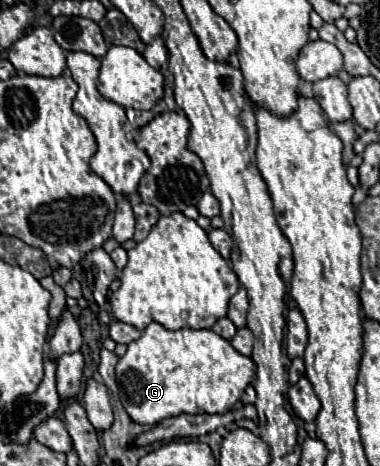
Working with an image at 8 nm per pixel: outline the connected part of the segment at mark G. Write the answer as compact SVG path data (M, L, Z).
M158 322L146 326L142 336L128 344L128 352L116 364L124 410L134 422L150 426L178 414L224 414L240 400L254 376L254 360L236 352L214 330L180 328L172 332Z

